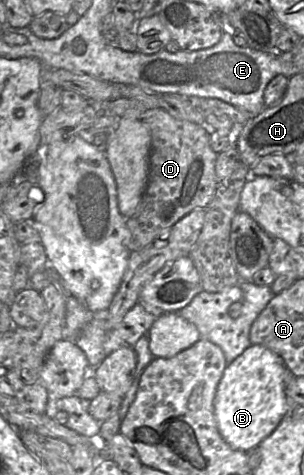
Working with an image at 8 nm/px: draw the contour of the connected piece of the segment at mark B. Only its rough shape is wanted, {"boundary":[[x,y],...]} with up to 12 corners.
{"boundary":[[251,345],[227,364],[214,412],[249,451],[288,414],[282,358]]}

